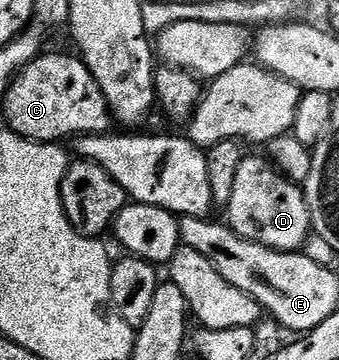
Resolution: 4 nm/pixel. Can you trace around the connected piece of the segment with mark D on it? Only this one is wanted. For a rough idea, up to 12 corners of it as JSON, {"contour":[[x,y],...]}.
{"contour":[[263,155],[237,167],[226,224],[277,251],[313,233],[302,184]]}

